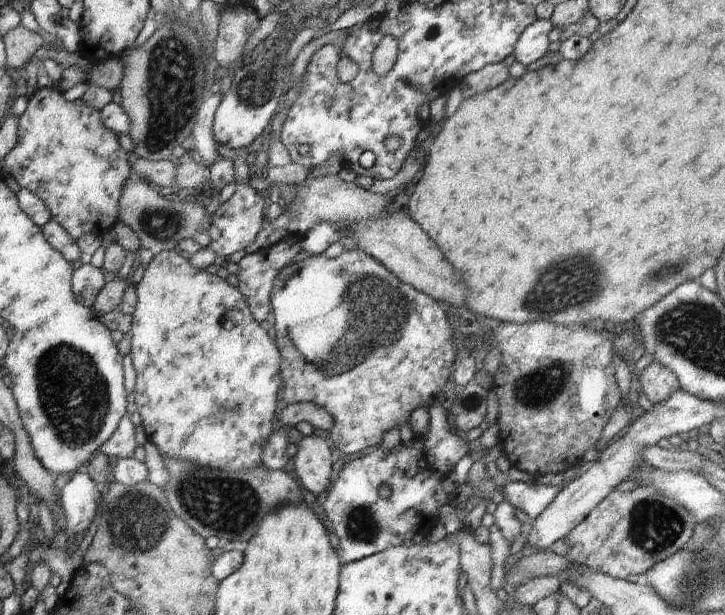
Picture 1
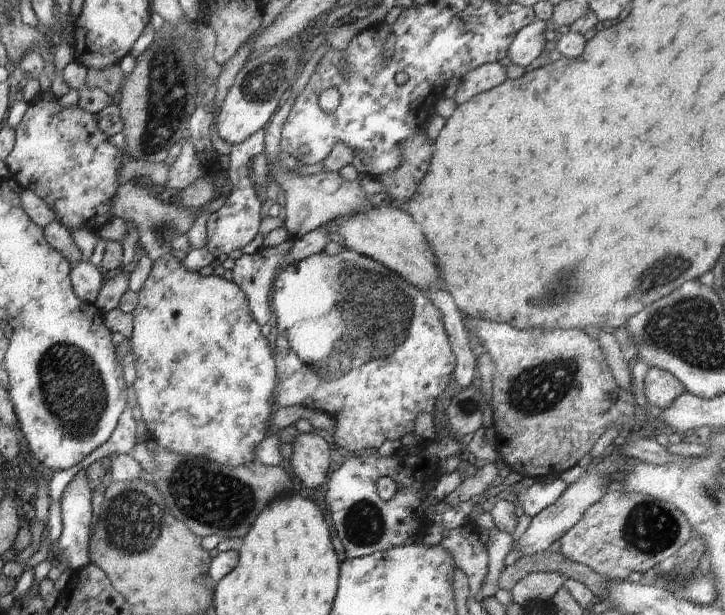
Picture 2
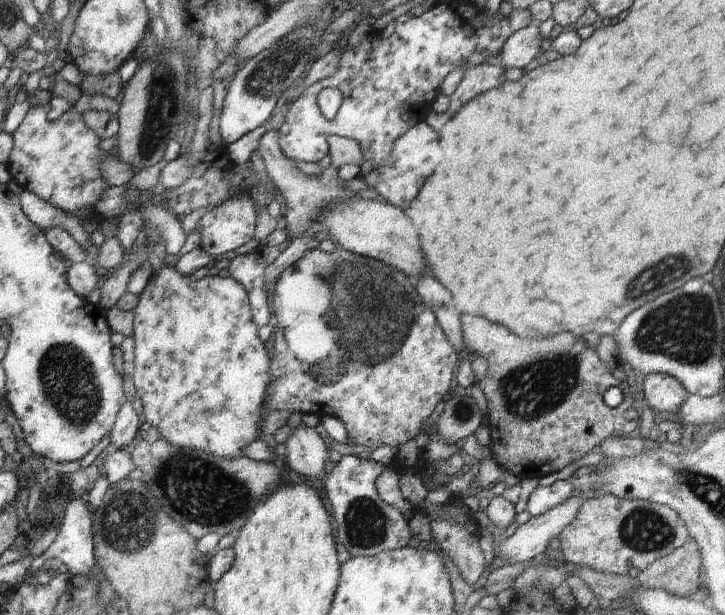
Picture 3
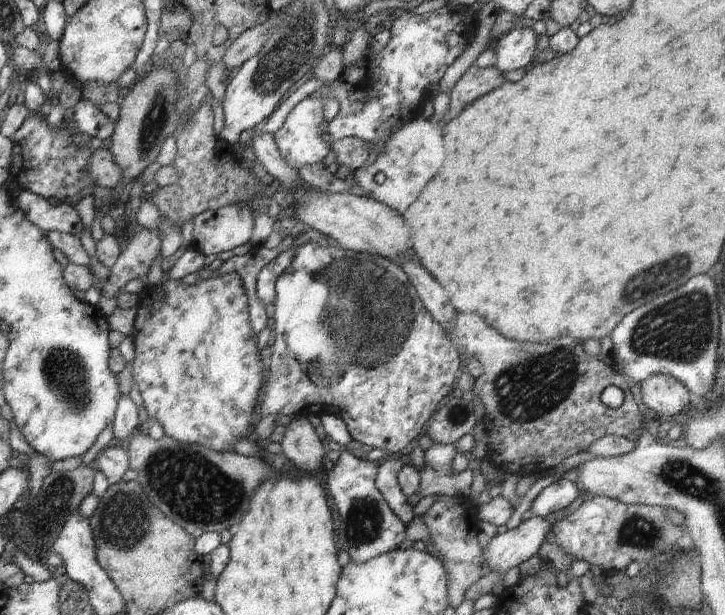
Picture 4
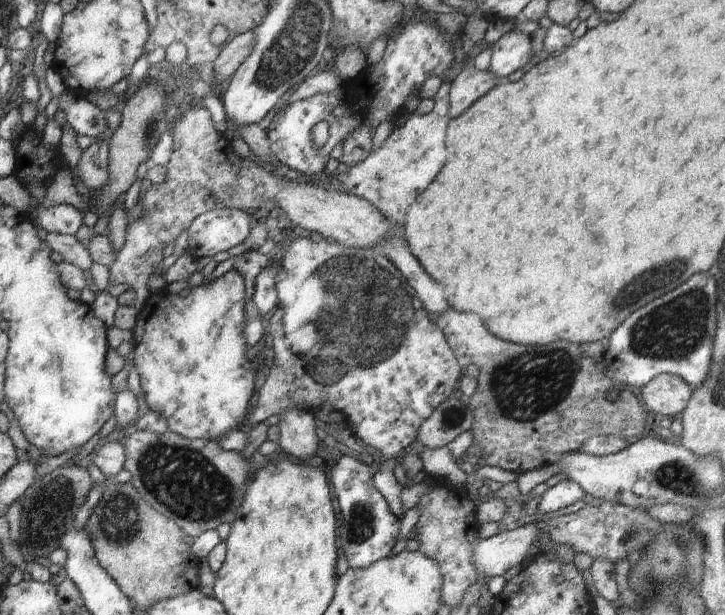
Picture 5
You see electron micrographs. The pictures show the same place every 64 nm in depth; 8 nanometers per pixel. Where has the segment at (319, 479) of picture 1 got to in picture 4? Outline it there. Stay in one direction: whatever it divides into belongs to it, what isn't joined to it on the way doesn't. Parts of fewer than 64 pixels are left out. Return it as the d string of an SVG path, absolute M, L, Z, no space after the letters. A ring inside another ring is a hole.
M294 415L295 418L284 427L284 437L280 443L282 452L293 467L296 466L301 472L316 474L324 462L326 442L317 436L307 415Z

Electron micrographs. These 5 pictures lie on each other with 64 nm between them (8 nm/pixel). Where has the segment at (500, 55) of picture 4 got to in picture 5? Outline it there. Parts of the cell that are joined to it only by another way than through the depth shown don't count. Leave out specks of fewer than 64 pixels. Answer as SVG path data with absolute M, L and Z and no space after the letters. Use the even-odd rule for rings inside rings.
M514 29L491 45L492 56L489 69L500 78L506 78L524 68L534 54L530 34Z

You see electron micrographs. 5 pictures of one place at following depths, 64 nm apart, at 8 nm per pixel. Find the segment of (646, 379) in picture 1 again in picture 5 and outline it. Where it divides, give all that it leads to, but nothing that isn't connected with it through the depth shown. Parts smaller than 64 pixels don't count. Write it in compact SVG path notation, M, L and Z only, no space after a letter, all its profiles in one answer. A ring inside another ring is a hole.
M668 373L655 376L648 384L640 388L640 391L642 393L642 404L649 411L650 415L658 412L658 414L667 417L672 417L678 412L682 412L694 393L693 388L686 384L682 378L669 375Z

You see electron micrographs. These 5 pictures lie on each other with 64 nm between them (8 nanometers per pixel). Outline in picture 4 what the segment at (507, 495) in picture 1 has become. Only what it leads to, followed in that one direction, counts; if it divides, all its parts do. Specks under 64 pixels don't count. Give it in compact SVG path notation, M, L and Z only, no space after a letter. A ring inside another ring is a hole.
M560 479L551 486L544 488L532 502L532 512L536 517L544 517L557 511L571 507L577 500L580 490L577 483Z

